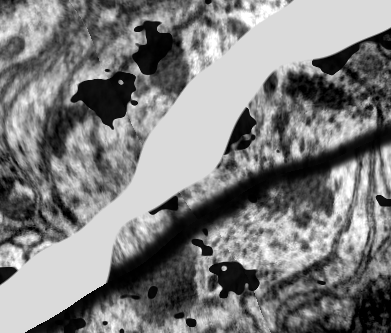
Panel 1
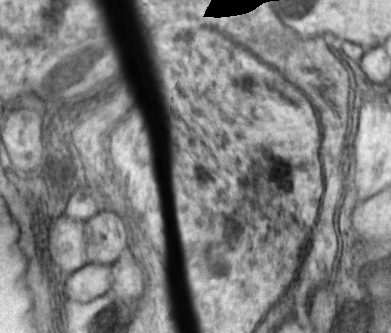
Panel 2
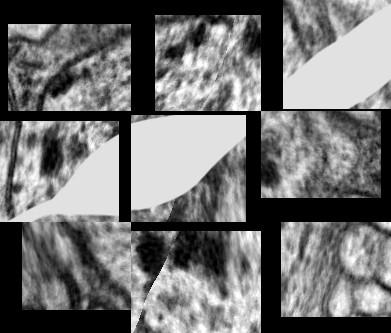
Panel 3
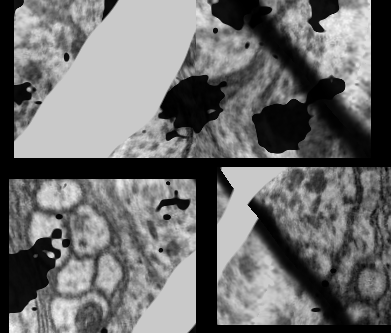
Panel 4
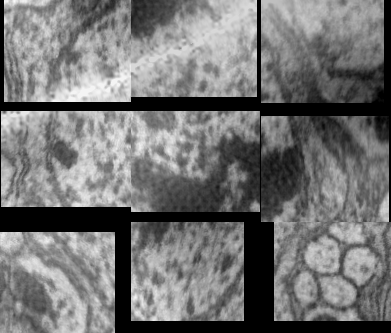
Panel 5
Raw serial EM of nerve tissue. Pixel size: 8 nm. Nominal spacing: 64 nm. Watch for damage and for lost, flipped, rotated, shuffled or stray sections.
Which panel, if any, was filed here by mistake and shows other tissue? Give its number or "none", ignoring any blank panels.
none

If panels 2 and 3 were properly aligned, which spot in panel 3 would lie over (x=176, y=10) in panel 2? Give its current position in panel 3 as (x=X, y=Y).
(x=182, y=28)

